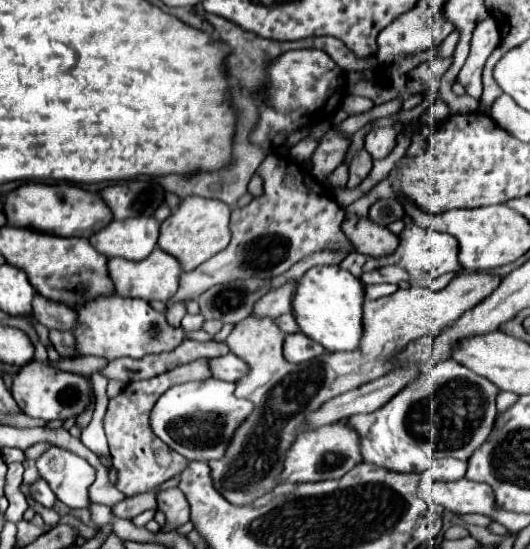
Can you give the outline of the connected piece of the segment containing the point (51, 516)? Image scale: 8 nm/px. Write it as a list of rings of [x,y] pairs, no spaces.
[[[27,498],[27,502],[29,502],[29,506],[31,506],[37,514],[41,514],[41,516],[45,518],[45,522],[47,522],[49,526],[55,528],[55,524],[59,522],[59,514],[57,514],[55,510],[51,510],[51,508],[43,508],[43,506],[37,506],[37,502],[33,502],[33,500],[29,500],[29,498]]]

